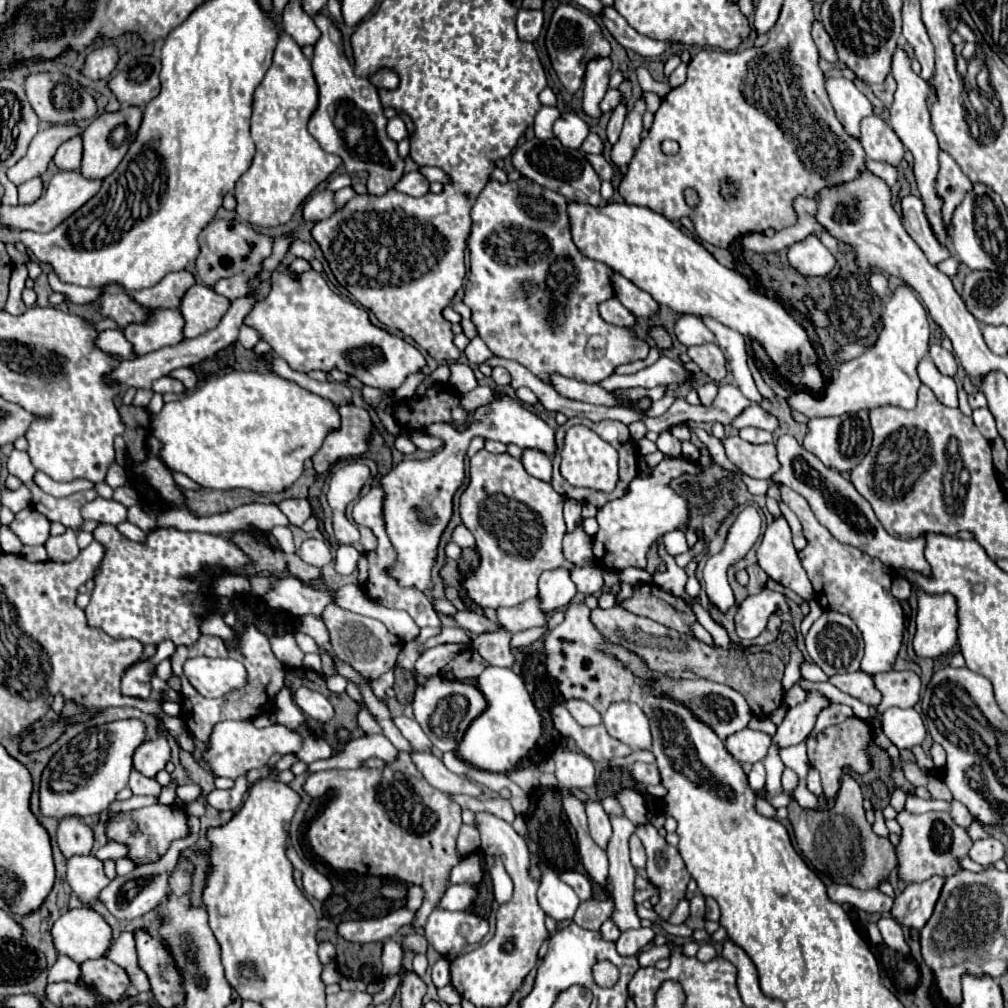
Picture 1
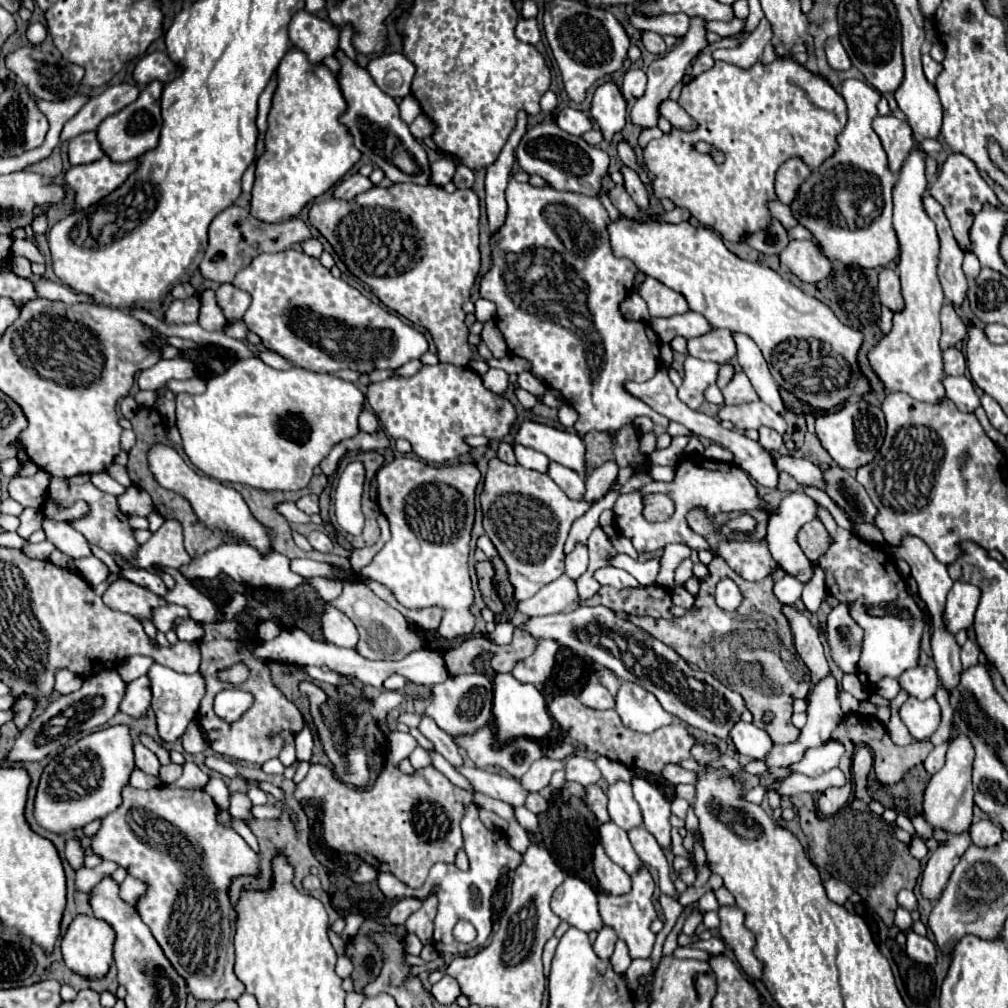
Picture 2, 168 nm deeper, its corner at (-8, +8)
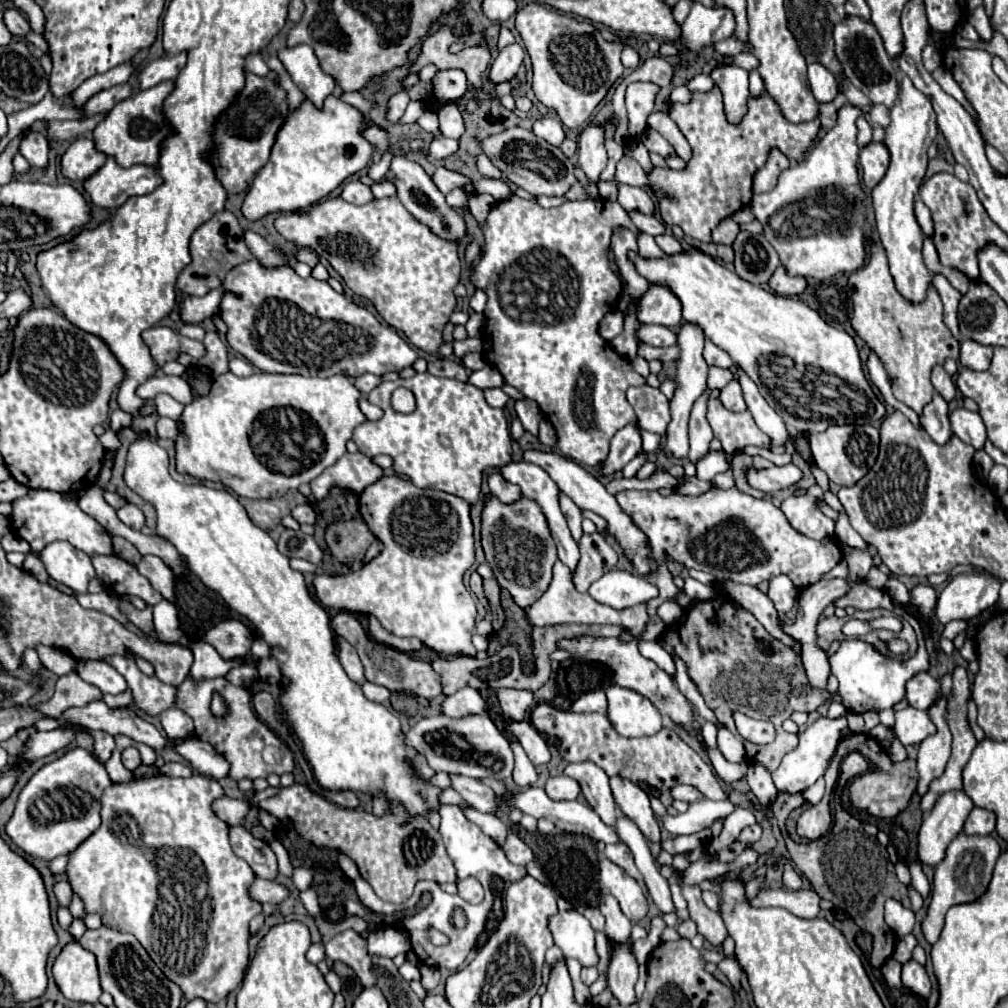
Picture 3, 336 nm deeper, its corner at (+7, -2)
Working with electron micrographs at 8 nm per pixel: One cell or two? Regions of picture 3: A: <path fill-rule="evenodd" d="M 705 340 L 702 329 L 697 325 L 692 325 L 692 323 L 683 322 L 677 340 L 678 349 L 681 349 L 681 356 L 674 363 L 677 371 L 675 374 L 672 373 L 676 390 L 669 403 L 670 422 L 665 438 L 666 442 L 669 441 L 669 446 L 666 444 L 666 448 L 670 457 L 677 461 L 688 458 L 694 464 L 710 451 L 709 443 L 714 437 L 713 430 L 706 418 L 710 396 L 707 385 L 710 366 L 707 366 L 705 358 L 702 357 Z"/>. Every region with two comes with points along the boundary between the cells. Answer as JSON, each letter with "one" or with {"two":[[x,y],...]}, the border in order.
{"A":{"two":[[708,388],[694,401],[689,411],[687,421],[688,457]]}}

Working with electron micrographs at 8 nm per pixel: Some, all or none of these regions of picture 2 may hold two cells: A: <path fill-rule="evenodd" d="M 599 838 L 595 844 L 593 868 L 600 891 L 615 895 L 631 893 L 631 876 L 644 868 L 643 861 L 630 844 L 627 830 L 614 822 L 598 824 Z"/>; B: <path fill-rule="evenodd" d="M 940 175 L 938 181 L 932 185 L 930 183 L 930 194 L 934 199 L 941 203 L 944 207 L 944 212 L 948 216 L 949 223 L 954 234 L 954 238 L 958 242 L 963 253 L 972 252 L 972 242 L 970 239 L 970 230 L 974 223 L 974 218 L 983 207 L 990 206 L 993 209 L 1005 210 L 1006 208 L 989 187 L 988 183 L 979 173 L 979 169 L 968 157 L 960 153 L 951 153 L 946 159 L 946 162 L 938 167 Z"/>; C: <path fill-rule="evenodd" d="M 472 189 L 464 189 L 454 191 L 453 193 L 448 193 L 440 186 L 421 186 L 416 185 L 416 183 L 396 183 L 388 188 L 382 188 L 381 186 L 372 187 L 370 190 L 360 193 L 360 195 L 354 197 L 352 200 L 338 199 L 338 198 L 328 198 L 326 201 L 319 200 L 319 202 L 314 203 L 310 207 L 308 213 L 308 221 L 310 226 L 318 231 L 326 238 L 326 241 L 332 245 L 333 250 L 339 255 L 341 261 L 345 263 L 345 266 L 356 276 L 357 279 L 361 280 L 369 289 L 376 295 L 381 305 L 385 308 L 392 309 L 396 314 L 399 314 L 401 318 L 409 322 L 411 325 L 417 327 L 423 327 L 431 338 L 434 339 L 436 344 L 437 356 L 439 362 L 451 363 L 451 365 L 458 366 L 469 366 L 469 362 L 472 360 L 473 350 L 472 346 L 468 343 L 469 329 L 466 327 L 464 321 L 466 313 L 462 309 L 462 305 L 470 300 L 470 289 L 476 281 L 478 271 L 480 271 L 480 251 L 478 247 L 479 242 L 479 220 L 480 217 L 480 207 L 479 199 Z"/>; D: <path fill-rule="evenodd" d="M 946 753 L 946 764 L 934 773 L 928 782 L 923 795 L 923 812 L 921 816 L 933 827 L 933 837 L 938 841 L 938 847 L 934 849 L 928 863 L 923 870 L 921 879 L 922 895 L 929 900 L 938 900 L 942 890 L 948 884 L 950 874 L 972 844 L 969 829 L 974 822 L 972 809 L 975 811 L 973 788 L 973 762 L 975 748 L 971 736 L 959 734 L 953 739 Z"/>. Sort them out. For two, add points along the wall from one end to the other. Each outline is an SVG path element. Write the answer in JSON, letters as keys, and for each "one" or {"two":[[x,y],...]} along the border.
{"A":{"two":[[598,841],[605,853],[630,876]]},"B":"one","C":"one","D":{"two":[[933,829],[945,827],[951,831],[968,831]]}}

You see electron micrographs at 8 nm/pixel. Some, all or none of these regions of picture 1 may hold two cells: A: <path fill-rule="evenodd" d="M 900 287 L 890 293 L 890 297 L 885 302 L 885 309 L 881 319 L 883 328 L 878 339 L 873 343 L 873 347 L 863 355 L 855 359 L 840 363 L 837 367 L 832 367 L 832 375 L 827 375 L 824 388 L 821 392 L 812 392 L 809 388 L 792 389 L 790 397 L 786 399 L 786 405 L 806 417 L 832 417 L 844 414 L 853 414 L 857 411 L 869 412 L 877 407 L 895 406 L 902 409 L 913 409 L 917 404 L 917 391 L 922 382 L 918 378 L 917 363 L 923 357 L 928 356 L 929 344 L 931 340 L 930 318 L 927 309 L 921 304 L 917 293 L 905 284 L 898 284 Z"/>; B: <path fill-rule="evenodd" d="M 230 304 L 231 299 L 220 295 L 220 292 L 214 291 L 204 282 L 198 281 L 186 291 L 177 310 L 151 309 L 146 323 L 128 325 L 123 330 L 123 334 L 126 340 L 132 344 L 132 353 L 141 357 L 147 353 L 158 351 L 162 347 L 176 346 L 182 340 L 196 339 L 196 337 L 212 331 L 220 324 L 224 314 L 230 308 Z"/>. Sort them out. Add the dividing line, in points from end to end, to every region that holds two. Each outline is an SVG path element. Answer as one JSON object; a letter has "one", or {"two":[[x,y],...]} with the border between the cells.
{"A":"one","B":{"two":[[178,308],[183,318],[181,328],[183,339]]}}

